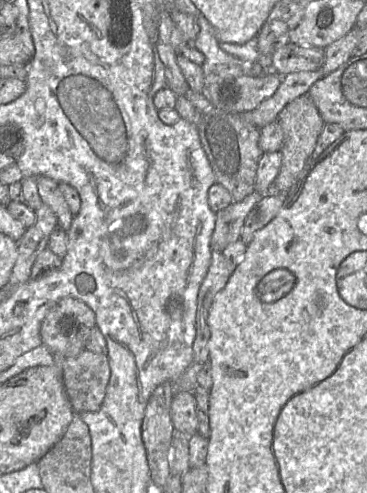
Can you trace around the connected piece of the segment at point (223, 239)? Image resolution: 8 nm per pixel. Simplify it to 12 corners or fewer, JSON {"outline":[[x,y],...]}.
{"outline":[[254,191],[216,213],[211,250],[241,238],[246,216],[263,195]]}

